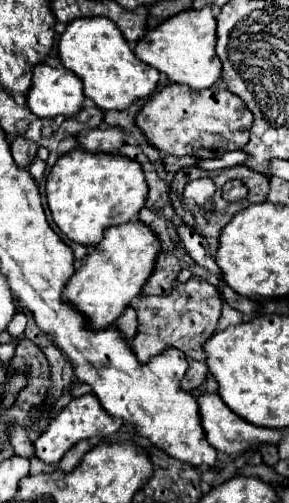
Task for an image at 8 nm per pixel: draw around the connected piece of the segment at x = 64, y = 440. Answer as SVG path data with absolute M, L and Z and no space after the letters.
M85 394L85 396L79 396L79 398L71 398L71 402L49 422L47 430L33 442L35 456L41 462L45 462L45 464L57 464L61 460L61 456L71 446L75 446L79 440L93 438L93 436L111 436L111 434L119 432L121 424L123 424L121 420L109 416L103 410L103 406L99 404L99 400L97 400L95 394Z

